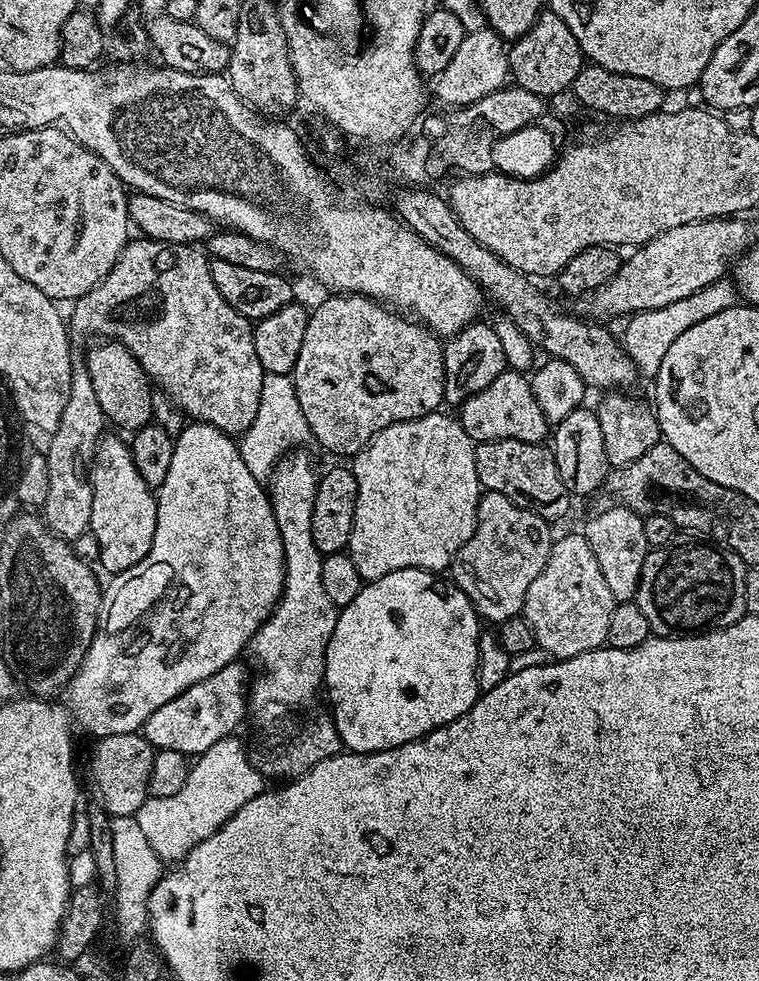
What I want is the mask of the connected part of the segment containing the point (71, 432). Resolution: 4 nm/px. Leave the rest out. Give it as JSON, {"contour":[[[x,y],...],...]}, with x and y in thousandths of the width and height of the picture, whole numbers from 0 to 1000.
{"contour":[[[105,365],[96,366],[92,406],[87,410],[87,418],[82,418],[82,430],[76,430],[65,448],[69,450],[61,456],[66,499],[55,519],[58,533],[72,546],[80,546],[83,550],[92,552],[103,548],[103,544],[117,541],[121,493],[116,490],[116,483],[132,445],[138,440],[140,429],[134,414],[129,414],[129,406],[124,406],[124,393],[119,389],[115,370]]]}

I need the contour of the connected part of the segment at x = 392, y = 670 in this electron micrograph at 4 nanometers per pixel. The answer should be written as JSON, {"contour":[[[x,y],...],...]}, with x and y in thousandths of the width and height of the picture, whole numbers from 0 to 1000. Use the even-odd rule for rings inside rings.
{"contour":[[[536,579],[535,581],[519,581],[497,591],[486,591],[478,599],[472,601],[466,614],[447,621],[440,638],[440,646],[435,646],[435,654],[430,659],[430,671],[427,672],[426,700],[432,701],[432,709],[437,713],[435,729],[443,736],[443,743],[448,749],[448,757],[460,767],[502,767],[523,762],[531,758],[539,758],[564,750],[572,744],[598,736],[619,720],[625,720],[627,710],[634,708],[630,695],[630,675],[632,664],[630,663],[630,650],[635,643],[634,629],[627,627],[627,620],[614,610],[614,606],[601,595],[581,589],[573,583],[563,583],[555,579]]]}

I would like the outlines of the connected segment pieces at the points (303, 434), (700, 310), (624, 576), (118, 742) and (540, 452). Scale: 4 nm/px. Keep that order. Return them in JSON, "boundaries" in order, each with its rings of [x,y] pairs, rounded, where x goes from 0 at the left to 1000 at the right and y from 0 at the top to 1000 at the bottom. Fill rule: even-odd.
{"boundaries":[[[[349,382],[345,406],[340,406],[340,422],[335,422],[335,430],[329,430],[314,449],[319,471],[324,471],[329,483],[345,491],[352,490],[370,467],[386,459],[399,458],[401,452],[410,449],[411,439],[403,430],[403,422],[398,422],[398,414],[393,414],[393,398],[383,382]]],[[[958,284],[947,285],[945,290],[937,290],[914,300],[909,300],[909,304],[897,304],[895,308],[883,308],[883,312],[867,312],[867,316],[839,318],[826,323],[823,330],[827,331],[822,334],[819,350],[825,361],[835,369],[838,378],[845,384],[864,384],[872,373],[872,365],[877,365],[877,357],[883,357],[884,351],[900,338],[909,336],[909,332],[916,332],[929,324],[935,324],[935,320],[946,320],[971,309],[971,295],[959,288]]],[[[808,513],[806,518],[796,518],[785,522],[767,537],[772,552],[777,552],[777,561],[783,561],[783,569],[788,569],[788,578],[798,589],[798,597],[804,597],[804,606],[809,606],[813,614],[827,614],[834,611],[843,596],[846,577],[856,562],[851,552],[848,527],[830,520],[823,514]]],[[[148,744],[128,756],[116,771],[116,791],[132,806],[134,823],[144,833],[178,832],[198,812],[195,798],[206,767],[200,757],[179,744]]],[[[640,449],[627,453],[627,474],[638,502],[667,504],[684,518],[731,532],[748,518],[751,504],[735,483],[735,471],[721,452],[700,453],[681,449]]]]}

